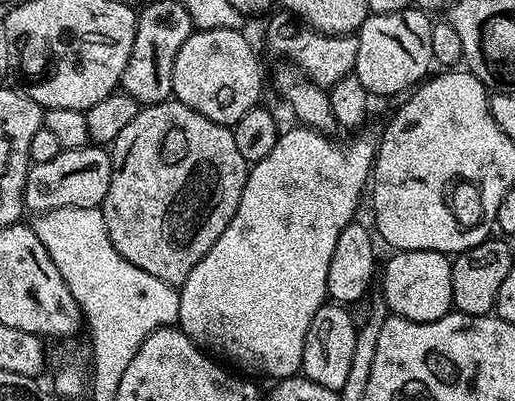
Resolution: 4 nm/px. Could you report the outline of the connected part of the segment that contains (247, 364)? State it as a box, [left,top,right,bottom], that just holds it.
[178,125,378,381]

